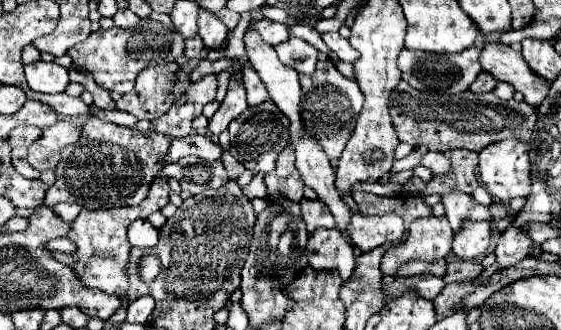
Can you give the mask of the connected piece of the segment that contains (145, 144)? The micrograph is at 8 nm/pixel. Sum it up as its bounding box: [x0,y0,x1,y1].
[45,115,171,209]

